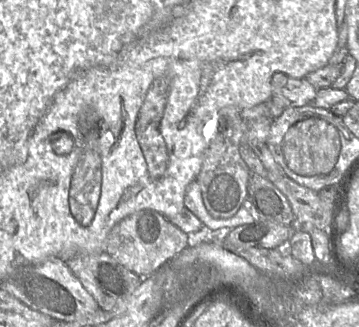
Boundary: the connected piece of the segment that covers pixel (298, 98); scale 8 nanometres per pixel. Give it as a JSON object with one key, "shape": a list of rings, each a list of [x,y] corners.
{"shape":[[[280,72],[273,74],[271,85],[270,99],[283,108],[311,104],[317,94],[317,89],[305,78],[296,79]]]}

